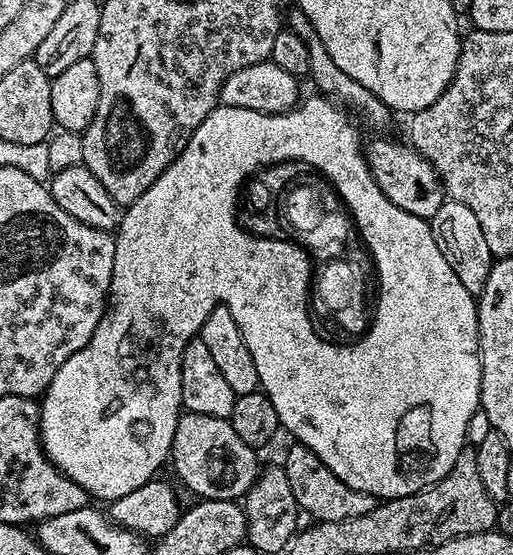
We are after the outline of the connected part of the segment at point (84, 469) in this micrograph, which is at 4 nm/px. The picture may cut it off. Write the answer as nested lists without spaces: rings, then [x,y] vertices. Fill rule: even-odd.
[[[315,96],[315,97],[316,97],[316,98],[308,98],[308,97],[305,97],[305,98],[304,98],[304,99],[303,99],[303,101],[301,101],[301,102],[300,102],[300,103],[299,103],[299,104],[297,104],[297,105],[295,105],[295,106],[293,106],[293,107],[292,107],[292,109],[290,109],[290,110],[287,110],[287,111],[286,111],[286,112],[282,112],[282,113],[281,113],[281,114],[263,114],[263,113],[262,113],[262,112],[254,112],[254,111],[253,111],[253,110],[251,110],[251,109],[250,109],[250,108],[234,108],[234,107],[233,107],[233,106],[221,106],[221,105],[217,105],[217,107],[216,107],[216,109],[214,109],[214,110],[212,110],[212,111],[211,111],[211,112],[210,112],[210,116],[206,116],[206,120],[202,120],[202,124],[198,124],[198,128],[197,128],[197,129],[196,129],[196,131],[194,131],[194,133],[193,133],[193,134],[192,134],[192,135],[191,135],[191,136],[190,136],[190,140],[189,140],[189,141],[188,141],[188,143],[186,143],[186,144],[185,144],[185,146],[182,146],[182,147],[180,147],[180,149],[179,149],[179,151],[178,151],[178,153],[177,153],[177,156],[176,156],[176,159],[174,159],[174,160],[173,160],[173,161],[172,161],[172,162],[171,162],[171,164],[170,164],[170,165],[168,165],[168,167],[167,167],[167,168],[166,168],[166,172],[162,172],[162,176],[158,176],[158,180],[154,180],[154,184],[150,184],[150,188],[146,188],[146,192],[142,192],[142,196],[138,196],[138,200],[134,200],[134,201],[133,201],[133,202],[130,202],[130,203],[127,203],[127,206],[126,206],[126,209],[125,209],[125,210],[124,210],[124,211],[123,211],[123,214],[122,214],[122,217],[121,217],[121,220],[120,220],[120,225],[119,225],[119,227],[118,227],[118,229],[117,229],[117,230],[116,230],[116,231],[115,231],[115,234],[114,234],[114,237],[115,237],[115,239],[116,239],[116,251],[115,251],[115,252],[114,252],[114,272],[113,272],[113,273],[112,273],[112,283],[111,283],[111,284],[110,284],[110,288],[109,288],[109,289],[108,289],[108,305],[107,305],[107,306],[105,306],[105,308],[104,308],[104,315],[103,315],[103,316],[102,316],[102,320],[101,320],[101,321],[100,321],[100,323],[99,323],[99,324],[98,324],[98,328],[94,328],[94,336],[93,336],[93,337],[92,337],[92,338],[91,338],[91,340],[89,340],[89,342],[88,342],[88,343],[86,343],[86,345],[84,345],[84,346],[83,346],[83,347],[82,347],[82,349],[80,349],[80,350],[79,350],[79,351],[78,351],[78,352],[74,352],[74,356],[70,356],[70,360],[66,360],[66,364],[62,364],[62,368],[58,368],[58,372],[54,372],[54,380],[50,380],[50,384],[49,384],[49,385],[48,385],[48,386],[47,386],[47,387],[46,387],[46,389],[44,389],[44,393],[43,393],[43,395],[42,395],[42,397],[41,397],[41,398],[40,398],[40,399],[39,399],[39,402],[38,402],[38,405],[39,405],[39,408],[40,408],[40,445],[41,445],[41,446],[43,446],[43,448],[44,448],[44,455],[46,455],[46,456],[47,456],[47,457],[48,457],[48,459],[49,459],[49,460],[51,460],[51,462],[52,462],[52,463],[53,463],[53,464],[55,464],[55,466],[56,466],[56,467],[57,467],[57,468],[59,468],[59,470],[61,470],[61,471],[62,471],[62,473],[63,473],[63,474],[64,474],[64,475],[66,475],[66,476],[67,476],[67,478],[69,478],[69,479],[70,479],[70,480],[74,480],[74,484],[78,484],[78,485],[79,485],[79,486],[81,486],[81,488],[83,488],[83,490],[85,490],[85,491],[86,491],[86,492],[87,492],[87,493],[88,493],[88,495],[89,495],[89,496],[91,496],[91,497],[92,497],[92,498],[93,498],[93,499],[96,499],[96,498],[105,498],[105,503],[108,503],[108,504],[111,504],[111,503],[112,503],[112,502],[114,502],[114,501],[116,501],[116,500],[118,500],[118,499],[119,499],[119,498],[120,498],[120,497],[122,497],[122,496],[125,496],[125,495],[129,495],[129,493],[130,493],[130,492],[133,492],[133,491],[134,491],[134,490],[135,490],[135,489],[136,489],[136,488],[139,488],[139,487],[141,487],[141,486],[143,486],[143,485],[144,485],[144,484],[146,484],[146,483],[147,483],[147,482],[148,482],[148,481],[150,481],[150,480],[152,480],[152,479],[155,479],[155,478],[156,478],[156,477],[157,477],[157,475],[159,475],[159,474],[160,474],[160,473],[161,473],[161,472],[159,472],[159,470],[160,470],[160,465],[162,465],[162,464],[163,464],[163,462],[164,462],[164,465],[165,465],[165,463],[167,463],[167,462],[168,462],[168,461],[169,461],[169,458],[170,458],[170,455],[171,455],[171,452],[172,452],[172,441],[173,441],[173,440],[174,440],[174,428],[178,428],[178,420],[179,420],[179,419],[180,419],[180,416],[181,416],[181,413],[182,413],[182,407],[181,407],[181,404],[180,404],[180,365],[181,365],[181,364],[182,364],[182,352],[183,352],[183,351],[184,351],[184,349],[185,349],[185,348],[186,348],[186,344],[187,344],[187,343],[188,343],[188,341],[190,341],[190,340],[191,340],[191,338],[195,338],[195,337],[197,337],[197,335],[199,335],[199,333],[200,333],[200,329],[201,329],[201,328],[202,328],[202,324],[203,324],[203,323],[204,323],[204,321],[205,321],[205,320],[206,320],[206,316],[210,316],[210,312],[211,312],[211,311],[212,311],[212,310],[213,310],[213,309],[214,309],[214,308],[215,308],[215,307],[216,307],[216,306],[225,306],[225,307],[226,307],[226,308],[230,308],[230,316],[234,316],[234,320],[235,320],[235,321],[236,321],[236,323],[238,323],[238,332],[242,332],[242,340],[246,340],[246,348],[250,348],[250,356],[254,356],[254,368],[258,368],[258,380],[259,380],[259,381],[260,381],[260,390],[261,390],[261,391],[263,391],[263,393],[265,393],[265,394],[267,394],[267,395],[268,395],[268,399],[269,399],[269,400],[270,400],[270,404],[274,404],[274,412],[278,412],[278,420],[279,420],[279,421],[280,421],[280,424],[281,424],[281,427],[283,427],[283,429],[284,429],[284,430],[285,430],[285,431],[286,431],[286,430],[287,430],[287,429],[288,429],[288,430],[289,430],[289,432],[290,432],[290,433],[292,433],[292,434],[293,434],[293,436],[294,436],[294,437],[296,437],[296,438],[293,438],[293,439],[295,439],[295,441],[296,441],[296,442],[297,442],[297,443],[299,443],[299,445],[302,445],[302,446],[305,446],[305,447],[306,447],[306,448],[310,448],[310,452],[314,452],[314,456],[318,456],[318,460],[322,460],[322,464],[326,464],[326,468],[330,468],[330,472],[334,472],[334,476],[338,476],[338,480],[342,480],[342,484],[350,484],[350,488],[354,488],[354,489],[355,489],[355,490],[357,490],[357,491],[358,491],[358,492],[366,492],[366,493],[367,493],[367,494],[369,494],[369,495],[370,495],[370,496],[374,496],[374,497],[375,497],[375,498],[376,498],[376,499],[378,499],[378,500],[387,500],[387,499],[390,499],[390,498],[405,498],[405,497],[406,497],[406,496],[410,496],[410,495],[411,495],[411,494],[417,494],[417,493],[418,493],[418,492],[422,492],[422,491],[423,491],[423,490],[424,490],[424,489],[425,489],[425,488],[426,488],[426,487],[427,487],[427,486],[432,486],[432,485],[433,485],[433,484],[435,484],[435,482],[437,482],[437,481],[438,481],[438,480],[442,480],[442,476],[446,476],[446,475],[447,475],[447,474],[448,474],[448,473],[449,473],[449,472],[450,472],[450,468],[454,468],[454,460],[458,460],[458,456],[459,456],[459,455],[460,455],[460,453],[462,453],[462,452],[463,452],[463,451],[464,451],[464,450],[465,450],[465,448],[466,448],[466,443],[467,443],[467,442],[464,442],[464,441],[466,441],[466,440],[467,440],[467,438],[468,438],[468,425],[470,425],[470,424],[471,424],[471,422],[472,422],[472,417],[474,417],[474,416],[475,416],[475,414],[478,414],[478,411],[479,411],[479,410],[480,410],[480,381],[481,381],[481,380],[482,380],[482,372],[481,372],[481,371],[480,371],[480,345],[479,345],[479,344],[478,344],[478,316],[477,316],[477,315],[476,315],[476,304],[477,304],[477,299],[476,299],[476,298],[475,298],[475,297],[474,297],[474,295],[473,295],[473,294],[471,294],[471,293],[470,293],[470,292],[468,292],[468,291],[467,291],[467,290],[466,290],[466,287],[465,287],[465,285],[463,285],[463,284],[462,284],[462,283],[461,283],[461,281],[460,281],[460,280],[458,280],[458,278],[457,278],[457,276],[456,276],[456,275],[455,275],[455,274],[454,274],[454,271],[453,271],[453,269],[452,269],[452,268],[450,268],[450,265],[449,265],[449,264],[447,264],[447,262],[446,262],[446,257],[445,257],[445,256],[442,256],[442,251],[441,251],[441,249],[439,249],[439,248],[438,248],[438,244],[436,244],[436,243],[435,243],[435,238],[434,238],[434,236],[433,236],[433,235],[432,235],[432,228],[431,228],[431,225],[429,225],[429,223],[428,223],[428,222],[427,222],[427,221],[425,221],[425,219],[422,219],[422,218],[419,218],[419,217],[418,217],[418,216],[410,216],[410,212],[402,212],[402,208],[398,208],[398,204],[390,204],[390,200],[386,200],[386,196],[382,196],[382,190],[381,190],[381,189],[380,189],[380,188],[378,188],[378,184],[374,184],[374,176],[373,176],[373,175],[372,175],[372,173],[371,173],[371,172],[370,172],[370,168],[369,168],[369,167],[368,167],[368,165],[367,165],[367,164],[366,164],[366,160],[365,160],[365,159],[364,159],[364,146],[363,146],[363,145],[362,145],[362,141],[361,141],[361,142],[360,142],[360,134],[359,134],[359,132],[358,132],[358,131],[356,131],[356,126],[357,126],[357,123],[356,123],[356,122],[355,122],[355,121],[353,121],[353,119],[352,119],[352,118],[351,118],[351,117],[350,117],[350,115],[349,115],[349,113],[348,113],[348,111],[347,111],[347,110],[345,110],[345,109],[344,109],[344,107],[343,107],[343,106],[341,106],[341,105],[339,105],[339,104],[337,104],[337,103],[335,103],[335,102],[333,102],[333,101],[332,101],[332,99],[331,99],[331,98],[329,98],[329,97],[327,97],[327,96]],[[304,184],[320,184],[320,186],[324,186],[324,188],[326,188],[326,190],[328,190],[328,192],[330,192],[330,194],[332,194],[332,196],[334,196],[334,200],[336,200],[336,204],[338,204],[338,208],[340,208],[340,212],[344,212],[344,214],[348,214],[348,244],[350,244],[350,246],[353,246],[353,248],[358,248],[358,252],[362,252],[362,249],[363,249],[363,250],[364,250],[364,260],[370,260],[370,263],[371,263],[371,262],[372,262],[372,267],[370,267],[370,270],[371,270],[371,273],[373,273],[373,274],[374,274],[374,293],[376,293],[376,311],[374,311],[374,312],[373,312],[373,314],[372,314],[372,327],[370,327],[370,328],[369,328],[369,330],[368,330],[368,335],[366,335],[366,336],[365,336],[365,338],[364,338],[364,339],[362,339],[362,340],[361,340],[361,342],[356,342],[356,341],[353,341],[353,342],[352,342],[352,343],[351,343],[351,344],[346,344],[346,342],[345,342],[345,339],[343,339],[343,338],[342,338],[342,332],[340,332],[340,330],[336,330],[336,328],[332,328],[332,324],[334,324],[334,322],[330,322],[330,320],[332,320],[332,318],[328,318],[328,316],[322,316],[322,314],[316,314],[316,300],[314,300],[314,296],[316,296],[316,284],[318,284],[318,276],[320,276],[320,270],[322,270],[322,268],[324,268],[324,266],[328,266],[328,264],[334,264],[334,262],[345,262],[345,261],[346,261],[346,259],[345,259],[345,258],[344,258],[344,257],[343,257],[343,256],[342,256],[342,255],[341,255],[341,254],[340,254],[340,252],[338,252],[338,250],[336,250],[336,248],[316,248],[316,246],[308,246],[308,244],[306,244],[306,242],[304,242],[304,240],[302,240],[302,238],[296,238],[296,236],[294,236],[294,234],[292,234],[292,232],[290,232],[290,230],[288,230],[288,228],[286,228],[286,220],[282,220],[282,212],[284,212],[284,206],[286,206],[286,202],[288,202],[288,196],[290,196],[290,194],[292,194],[292,192],[294,192],[294,190],[296,190],[296,188],[298,188],[298,186],[304,186]]]

